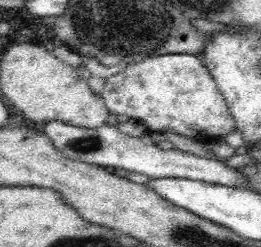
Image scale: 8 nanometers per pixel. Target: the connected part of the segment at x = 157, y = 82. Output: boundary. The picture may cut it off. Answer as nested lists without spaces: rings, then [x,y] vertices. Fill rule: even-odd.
[[[166,54],[143,59],[105,80],[103,102],[107,111],[127,115],[146,125],[148,131],[174,131],[196,141],[224,139],[235,129],[228,104],[210,71],[194,54]]]

